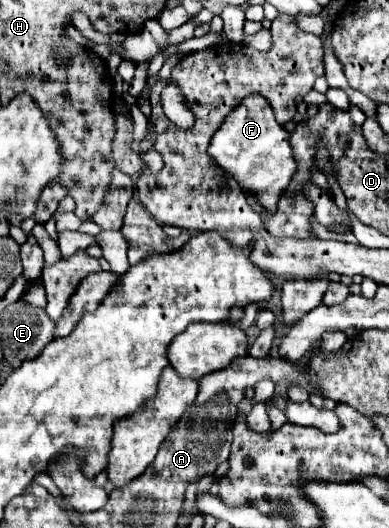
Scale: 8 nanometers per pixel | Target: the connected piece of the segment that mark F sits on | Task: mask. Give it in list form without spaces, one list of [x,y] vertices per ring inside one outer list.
[[[248,95],[230,115],[226,115],[210,141],[208,155],[224,177],[236,181],[238,189],[250,193],[268,213],[276,211],[276,203],[296,171],[288,133],[276,123],[270,103],[266,103],[262,95]]]

